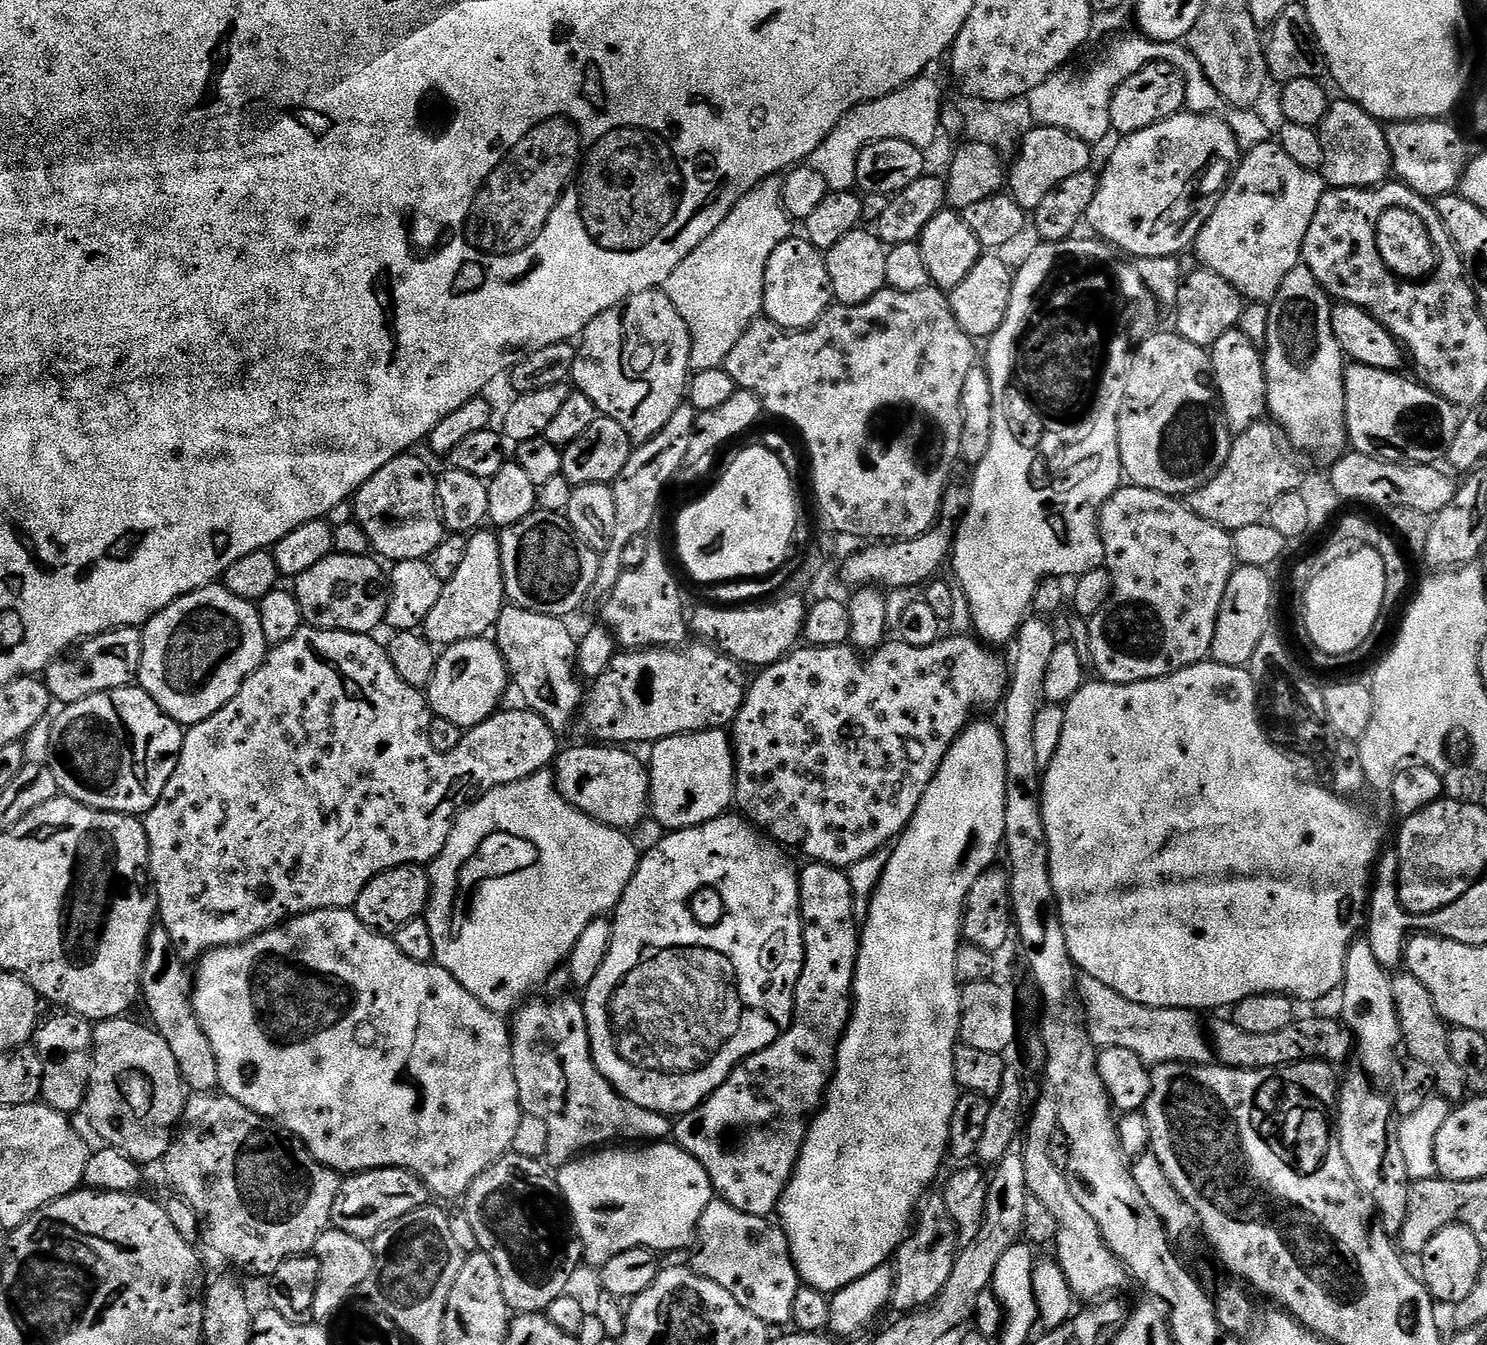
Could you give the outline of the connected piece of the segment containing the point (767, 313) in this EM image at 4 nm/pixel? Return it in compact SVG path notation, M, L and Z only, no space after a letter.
M792 234L781 242L766 262L763 315L785 330L811 328L833 307L830 270L826 270L825 253L815 248L803 235Z

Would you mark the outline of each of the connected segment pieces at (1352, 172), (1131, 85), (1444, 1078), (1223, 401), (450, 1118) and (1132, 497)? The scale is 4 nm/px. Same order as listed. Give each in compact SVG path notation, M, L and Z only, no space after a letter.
M1347 98L1333 99L1318 129L1322 138L1322 175L1328 188L1379 188L1393 175L1385 125Z
M1160 60L1156 64L1147 64L1138 74L1130 74L1118 90L1114 90L1114 98L1110 102L1110 122L1112 132L1121 136L1129 136L1138 130L1146 130L1158 122L1171 116L1177 116L1185 111L1184 99L1186 98L1186 82L1172 64Z
M1400 974L1392 976L1392 989L1396 1003L1396 1017L1400 1023L1403 1051L1408 1051L1407 1055L1411 1059L1421 1060L1426 1070L1430 1070L1432 1083L1439 1095L1445 1096L1449 1102L1463 1101L1466 1096L1464 1074L1458 1063L1454 1062L1454 1057L1450 1052L1449 1025L1445 1024L1443 1018L1438 1014L1434 1006L1434 998L1430 998L1426 986L1422 986L1418 978L1414 978L1411 974L1398 975Z
M1234 327L1222 334L1218 342L1212 344L1210 355L1212 379L1224 419L1228 421L1233 433L1242 433L1251 424L1257 423L1265 415L1268 407L1268 383L1261 349L1256 348L1254 342L1250 342L1250 338L1246 338L1246 334L1240 332L1239 327Z
M327 908L317 912L308 912L305 916L295 917L281 927L271 928L269 932L263 932L261 936L247 940L245 944L235 944L229 948L215 948L199 961L198 967L200 969L194 972L192 1005L198 1014L198 1022L202 1022L202 1030L206 1030L206 1038L210 1038L210 1046L214 1046L214 1058L218 1058L219 1091L223 1095L242 1102L242 1106L254 1110L259 1116L266 1116L275 1124L281 1124L286 1130L290 1130L308 1147L310 1154L319 1164L325 1164L327 1168L333 1168L335 1172L341 1174L369 1172L375 1168L407 1168L419 1180L423 1180L433 1197L445 1196L446 1199L452 1200L455 1196L457 1198L463 1197L467 1193L468 1187L474 1182L474 1178L478 1178L478 1174L482 1174L494 1162L498 1162L503 1156L508 1155L514 1142L514 1133L518 1131L518 1122L522 1113L518 1098L518 1082L514 1078L514 1066L512 1065L512 1033L505 1017L482 1006L482 1002L478 1002L478 998L474 998L474 994L470 994L470 990L466 990L466 986L458 983L439 964L435 962L423 964L422 962L414 962L414 958L406 958L406 954L402 954L402 950L398 950L396 941L391 935L367 928L356 916L355 911L347 908Z
M1122 486L1102 506L1100 511L1100 537L1104 543L1105 560L1108 572L1114 578L1114 590L1112 600L1098 614L1094 614L1088 620L1090 630L1090 652L1093 654L1093 669L1099 679L1106 684L1137 684L1143 680L1161 680L1163 676L1173 676L1184 668L1195 664L1203 664L1209 659L1214 642L1214 626L1218 626L1218 610L1222 606L1222 598L1226 594L1226 585L1230 583L1230 574L1238 566L1234 546L1232 545L1232 533L1225 528L1219 528L1217 524L1206 522L1194 510L1189 508L1183 499L1175 496L1167 496L1158 490L1146 490L1135 486Z

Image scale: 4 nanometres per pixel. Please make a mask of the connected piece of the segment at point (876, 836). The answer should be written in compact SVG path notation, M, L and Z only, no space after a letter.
M949 634L930 646L910 646L899 638L892 639L881 644L867 658L861 655L857 649L842 644L829 648L797 647L778 662L769 664L757 675L760 677L753 684L751 681L747 685L744 704L738 710L736 720L730 725L732 755L736 757L735 807L761 832L771 836L777 844L793 853L801 852L802 855L808 856L804 858L809 861L847 870L858 862L862 862L864 858L870 858L875 852L885 851L904 833L905 828L914 818L914 814L922 802L922 794L926 794L926 786L930 786L930 782L938 774L953 742L960 737L961 732L969 724L973 723L977 714L987 713L984 711L994 707L995 704L997 707L1003 701L1004 694L1008 690L1009 661L1003 660L996 653L999 651L993 650L987 643L977 639L975 635Z

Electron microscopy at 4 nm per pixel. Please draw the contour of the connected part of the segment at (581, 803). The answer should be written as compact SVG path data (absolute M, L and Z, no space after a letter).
M587 742L581 748L568 748L554 761L556 789L570 806L611 828L631 830L649 815L650 782L648 768L624 746L597 746Z

